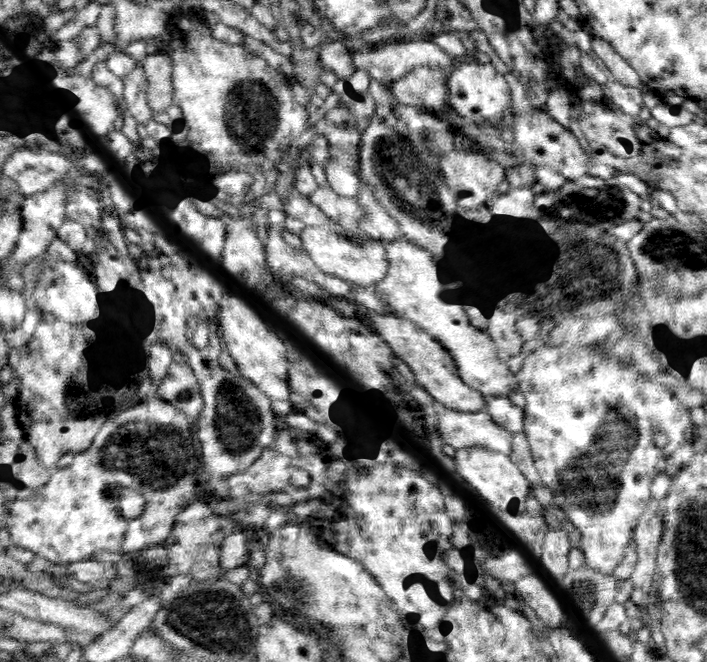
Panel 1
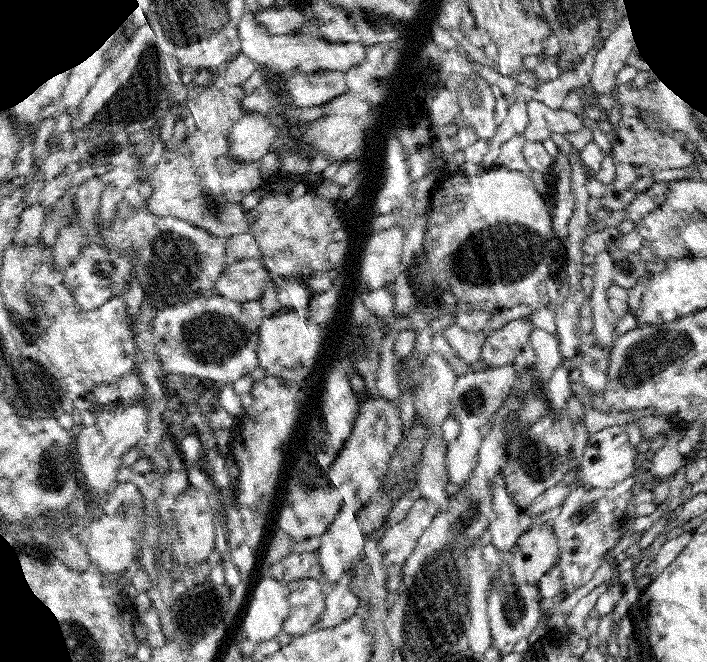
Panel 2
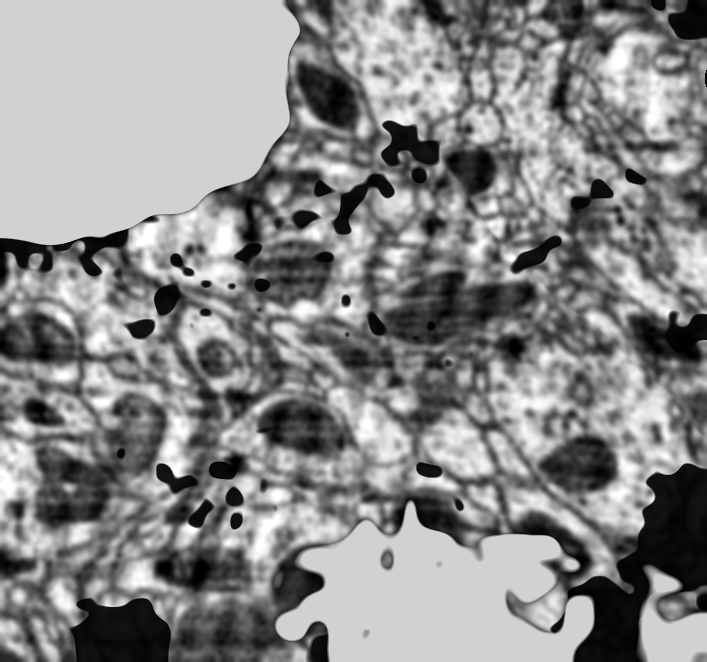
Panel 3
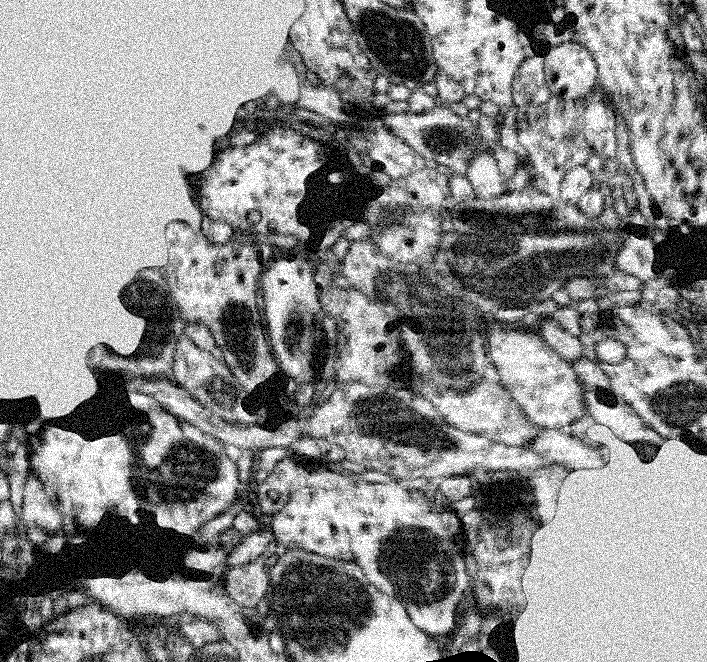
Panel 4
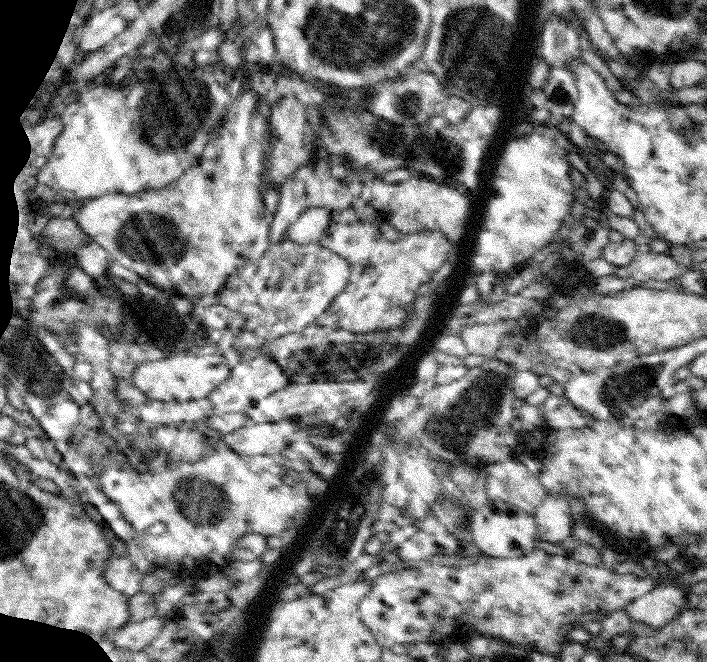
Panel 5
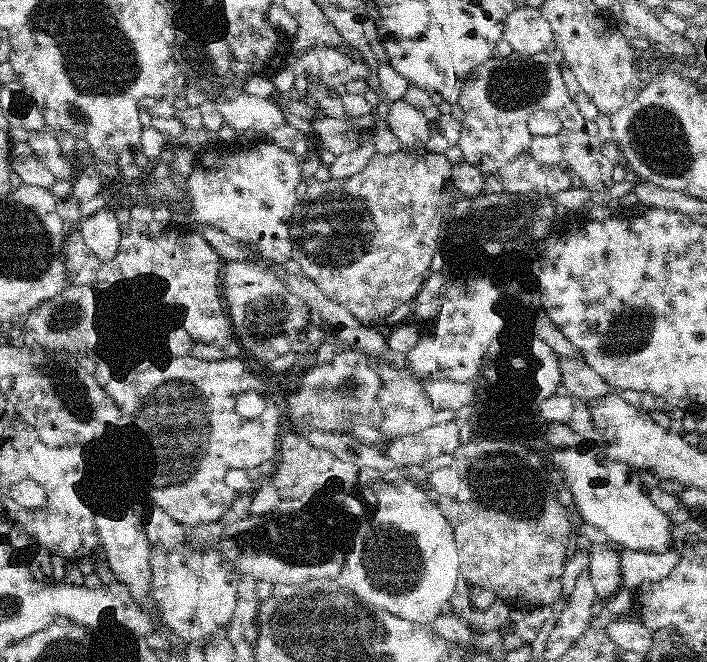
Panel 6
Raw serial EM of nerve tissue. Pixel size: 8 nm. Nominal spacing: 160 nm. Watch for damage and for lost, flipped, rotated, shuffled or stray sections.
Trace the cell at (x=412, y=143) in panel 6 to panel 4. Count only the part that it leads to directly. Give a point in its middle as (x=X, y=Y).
(x=483, y=173)

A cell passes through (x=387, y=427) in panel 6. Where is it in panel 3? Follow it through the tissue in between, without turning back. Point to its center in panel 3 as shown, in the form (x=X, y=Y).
(x=383, y=439)

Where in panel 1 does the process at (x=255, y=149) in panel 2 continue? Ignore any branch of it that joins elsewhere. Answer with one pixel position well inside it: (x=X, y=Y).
(x=66, y=293)

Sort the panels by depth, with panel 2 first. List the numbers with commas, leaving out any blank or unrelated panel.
2, 1, 5, 4, 3, 6

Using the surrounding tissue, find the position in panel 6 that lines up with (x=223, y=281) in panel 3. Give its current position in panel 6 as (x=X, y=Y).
(x=274, y=245)

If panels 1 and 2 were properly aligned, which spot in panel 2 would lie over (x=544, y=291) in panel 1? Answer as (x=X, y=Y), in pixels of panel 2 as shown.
(x=433, y=571)

